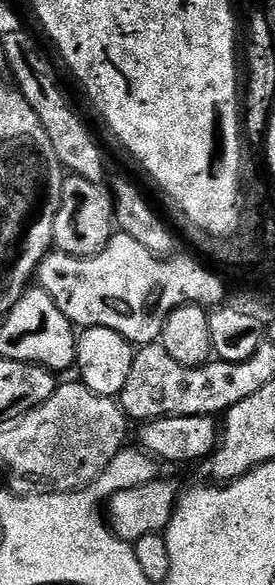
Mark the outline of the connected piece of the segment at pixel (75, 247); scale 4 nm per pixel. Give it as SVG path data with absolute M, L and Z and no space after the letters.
M69 174L64 181L62 197L54 213L55 250L62 255L90 257L97 255L107 245L114 234L112 196L107 186L86 181L86 177Z

